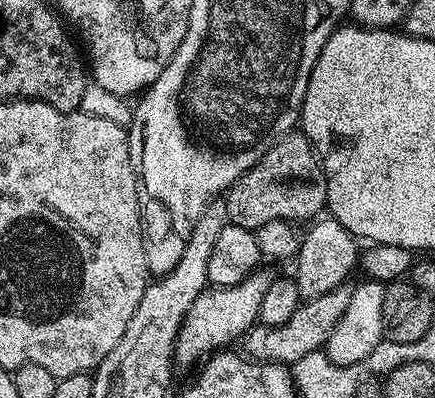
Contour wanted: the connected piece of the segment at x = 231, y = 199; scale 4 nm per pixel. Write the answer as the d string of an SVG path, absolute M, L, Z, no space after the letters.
M301 132L280 136L255 166L248 168L248 172L241 174L231 184L224 197L230 217L229 225L240 228L256 231L268 220L299 224L305 218L317 219L327 209L326 178L314 152L314 145Z

